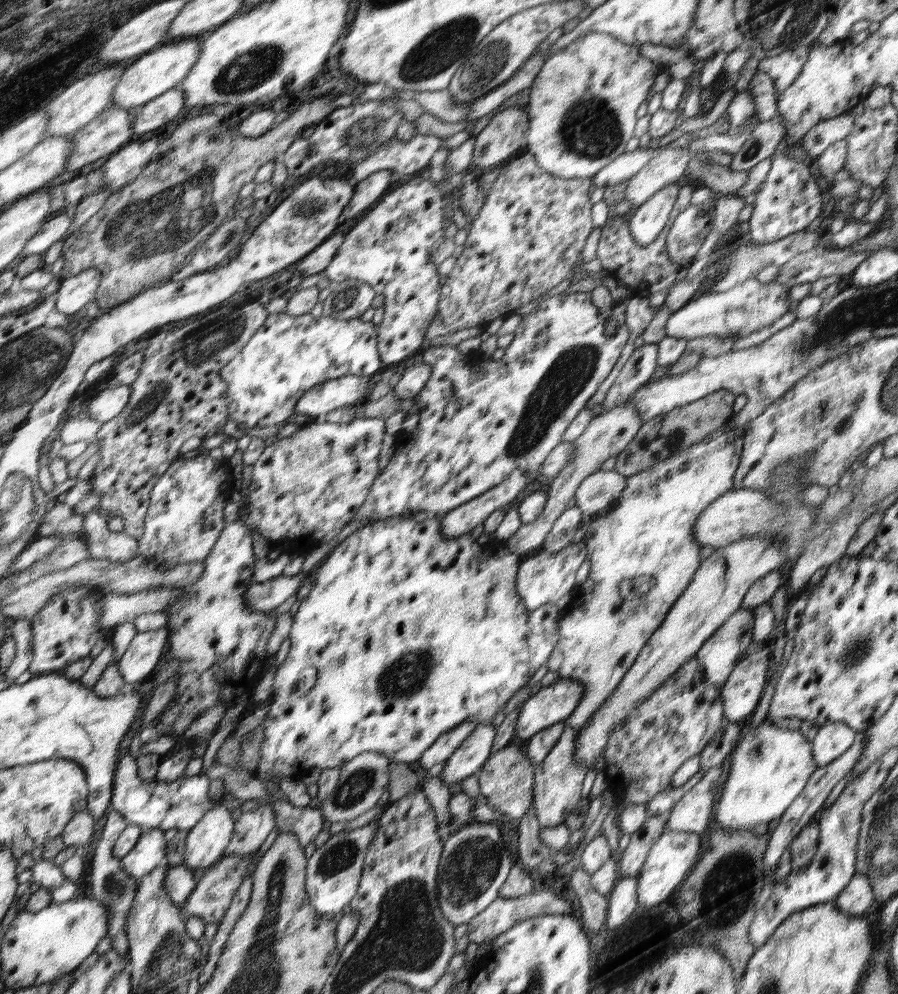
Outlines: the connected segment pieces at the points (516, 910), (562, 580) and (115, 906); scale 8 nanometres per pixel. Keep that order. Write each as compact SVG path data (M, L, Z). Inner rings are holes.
M537 887L529 893L517 897L498 897L492 901L480 914L477 914L472 920L468 922L468 928L465 932L468 935L469 942L475 942L480 945L490 940L494 940L499 934L506 932L512 928L516 923L520 923L525 918L536 916L537 914L563 914L571 912L571 901L558 898L554 894L554 890L539 889Z
M581 541L578 544L571 543L563 550L556 553L542 552L534 558L522 562L521 569L518 570L517 590L522 596L526 609L534 611L540 607L552 603L555 604L568 592L575 592L574 579L580 565L587 559L586 545Z
M112 810L109 814L105 815L104 828L102 829L100 838L95 842L95 848L92 850L90 862L92 866L90 897L96 898L98 902L104 902L105 908L109 910L109 928L108 937L112 943L112 949L121 954L129 954L129 940L125 933L125 926L127 921L127 914L132 906L137 888L139 887L140 878L134 878L129 875L122 866L121 859L113 855L112 849L116 844L120 833L130 824L117 811Z

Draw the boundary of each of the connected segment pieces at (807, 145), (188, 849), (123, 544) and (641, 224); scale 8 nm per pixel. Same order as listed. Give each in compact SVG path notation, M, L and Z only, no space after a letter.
M847 113L830 120L824 120L824 122L816 124L797 143L801 144L803 150L806 150L806 154L815 159L829 146L846 138L850 134L850 130L853 130L854 122L856 122L856 117Z
M216 806L188 831L183 864L190 871L208 868L224 854L234 832L236 822L230 810Z
M94 507L83 515L83 534L88 537L86 548L92 558L124 563L138 557L138 540L123 532L110 531L107 514Z
M670 184L633 210L634 215L628 222L628 226L632 238L640 246L648 246L667 229L667 222L680 190L682 187L678 184Z

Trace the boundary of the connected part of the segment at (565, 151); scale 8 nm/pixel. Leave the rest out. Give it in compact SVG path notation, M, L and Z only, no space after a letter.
M587 32L544 62L530 88L526 144L528 153L545 171L565 179L590 178L624 152L636 126L636 110L648 98L660 72L660 65L653 64L648 58L644 58L644 64L636 64L636 58L630 54L632 50L636 52L634 45L626 44L614 35Z

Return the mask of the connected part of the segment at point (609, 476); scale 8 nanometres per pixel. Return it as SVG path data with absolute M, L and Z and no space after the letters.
M614 469L589 474L577 486L575 506L593 517L604 517L624 490L625 482L626 476Z

